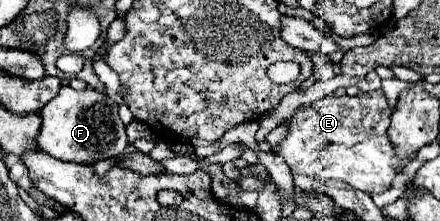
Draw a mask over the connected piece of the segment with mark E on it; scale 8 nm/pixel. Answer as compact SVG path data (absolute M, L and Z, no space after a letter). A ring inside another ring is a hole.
M381 89L369 91L369 93L357 93L355 97L323 97L311 107L299 107L289 123L289 135L279 147L279 155L285 159L285 163L291 167L293 175L309 175L319 181L337 179L343 183L349 183L351 187L365 191L365 193L383 193L391 187L395 179L395 169L405 167L413 157L409 159L397 159L393 143L389 141L387 129L390 124L391 110L387 103L387 97Z

